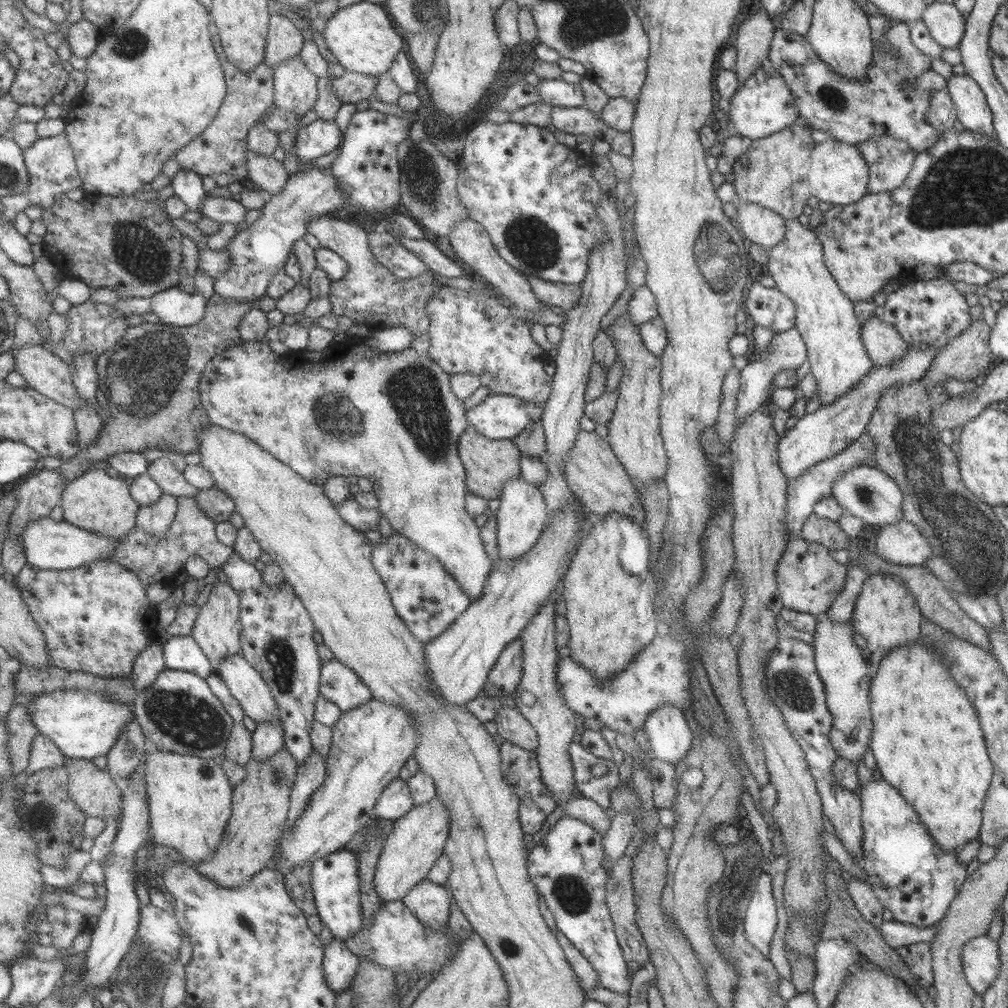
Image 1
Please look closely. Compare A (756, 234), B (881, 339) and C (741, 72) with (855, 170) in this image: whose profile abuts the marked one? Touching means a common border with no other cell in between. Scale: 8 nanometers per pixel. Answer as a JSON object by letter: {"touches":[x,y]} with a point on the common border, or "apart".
{"A":"apart","B":"apart","C":"apart"}

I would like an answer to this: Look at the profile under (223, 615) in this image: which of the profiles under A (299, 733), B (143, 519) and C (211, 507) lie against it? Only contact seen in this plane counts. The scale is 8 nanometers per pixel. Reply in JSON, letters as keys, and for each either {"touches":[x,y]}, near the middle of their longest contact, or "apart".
{"A":{"touches":[238,613]},"B":"apart","C":"apart"}

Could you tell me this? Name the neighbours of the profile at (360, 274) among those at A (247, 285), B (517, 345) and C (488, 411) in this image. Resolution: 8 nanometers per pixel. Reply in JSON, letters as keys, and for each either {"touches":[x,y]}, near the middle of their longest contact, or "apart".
{"A":{"touches":[315,217]},"B":{"touches":[425,311]},"C":"apart"}

